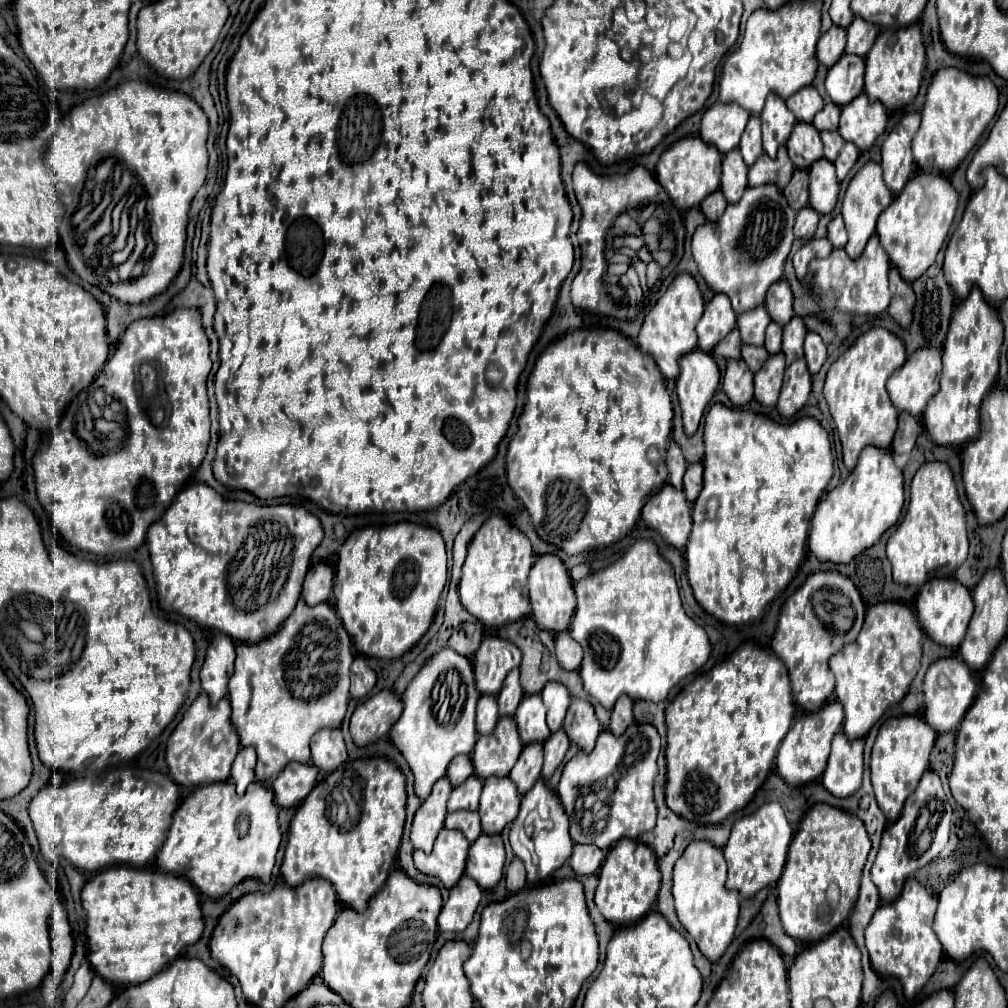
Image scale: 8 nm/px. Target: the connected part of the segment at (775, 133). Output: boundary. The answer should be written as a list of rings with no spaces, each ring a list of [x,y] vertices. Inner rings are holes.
[[[770,93],[760,113],[760,121],[762,121],[764,151],[770,153],[770,157],[776,157],[778,147],[784,145],[792,133],[796,117],[790,113],[784,99],[780,99],[776,93]]]

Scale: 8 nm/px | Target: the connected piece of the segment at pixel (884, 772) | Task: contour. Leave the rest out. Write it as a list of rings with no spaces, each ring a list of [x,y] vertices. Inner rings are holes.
[[[920,715],[892,717],[880,727],[876,743],[872,747],[870,773],[878,807],[886,813],[886,819],[890,823],[898,819],[906,797],[916,789],[922,773],[928,769],[928,757],[934,747],[934,741],[934,729],[930,729],[930,725],[926,725],[926,721],[922,721]]]

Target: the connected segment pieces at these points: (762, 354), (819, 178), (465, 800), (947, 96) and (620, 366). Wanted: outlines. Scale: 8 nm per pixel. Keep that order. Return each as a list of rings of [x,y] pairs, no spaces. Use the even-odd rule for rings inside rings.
[[[742,345],[742,359],[748,363],[752,373],[756,373],[768,359],[768,351],[764,347],[756,347],[756,345]]]
[[[824,157],[814,161],[810,167],[810,207],[818,209],[820,215],[830,213],[838,199],[838,179],[832,161]]]
[[[470,775],[462,785],[454,787],[448,799],[448,811],[460,811],[460,809],[478,809],[478,797],[482,793],[482,781],[478,777]]]
[[[956,67],[940,69],[928,87],[926,103],[920,111],[922,123],[912,145],[916,165],[930,173],[952,173],[986,131],[996,111],[998,89],[986,75],[962,73]]]
[[[574,329],[570,333],[566,333],[562,339],[554,341],[552,345],[546,347],[546,351],[540,355],[540,359],[536,361],[530,377],[528,377],[528,403],[520,415],[518,421],[518,433],[512,437],[510,445],[508,445],[508,455],[506,455],[506,471],[508,471],[508,483],[514,489],[514,495],[524,503],[526,511],[532,517],[532,525],[538,531],[538,535],[544,541],[554,543],[560,551],[568,553],[568,555],[576,555],[576,553],[584,553],[588,549],[600,549],[600,547],[608,547],[614,541],[618,541],[620,537],[624,537],[638,521],[640,511],[644,507],[644,503],[658,493],[658,489],[662,489],[662,485],[668,479],[668,469],[666,469],[666,447],[668,447],[668,439],[672,433],[672,401],[670,401],[670,393],[664,385],[662,373],[658,373],[658,365],[654,365],[652,357],[646,357],[628,337],[624,337],[620,331],[616,329],[598,329],[598,331],[586,331],[586,329]],[[650,445],[656,445],[648,450],[649,459],[657,463],[661,458],[662,461],[658,465],[650,463],[646,457],[646,449]]]

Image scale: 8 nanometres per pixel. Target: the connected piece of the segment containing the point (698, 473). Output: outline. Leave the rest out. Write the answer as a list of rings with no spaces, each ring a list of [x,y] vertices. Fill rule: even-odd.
[[[690,463],[684,475],[684,491],[688,501],[694,501],[702,489],[702,465],[700,463]]]

